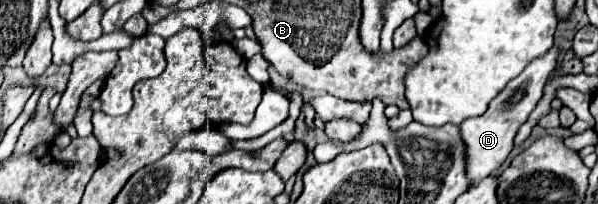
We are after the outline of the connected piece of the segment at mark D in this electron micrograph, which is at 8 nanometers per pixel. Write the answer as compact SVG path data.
M553 46L545 56L533 60L517 78L513 78L513 82L509 82L509 86L493 98L485 114L469 118L459 124L461 140L465 144L465 176L469 178L469 188L477 186L477 182L493 174L505 162L505 158L513 148L513 138L519 126L527 122L529 114L535 110L537 102L543 96L543 86L547 76L555 68L555 60L557 60L557 46Z

